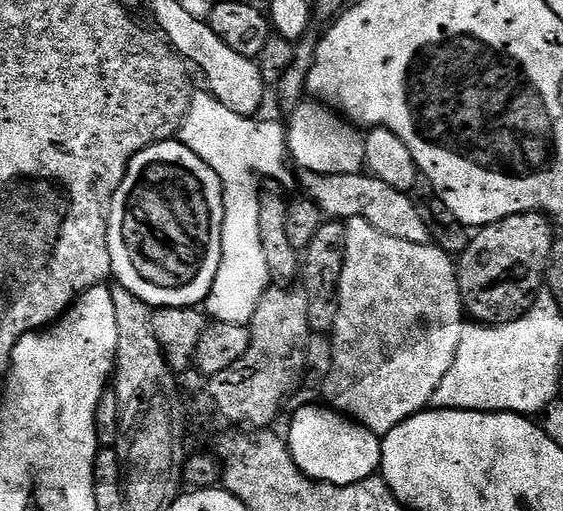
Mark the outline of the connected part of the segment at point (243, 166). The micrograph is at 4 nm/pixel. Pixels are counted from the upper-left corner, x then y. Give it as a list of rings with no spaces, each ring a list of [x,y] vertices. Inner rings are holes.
[[[195,91],[190,98],[190,112],[184,118],[180,139],[182,143],[188,146],[188,150],[192,150],[204,162],[208,162],[208,166],[212,166],[212,170],[220,178],[222,183],[222,197],[224,198],[224,226],[222,227],[222,257],[220,258],[220,270],[216,270],[216,282],[212,282],[212,290],[208,294],[204,311],[211,321],[219,320],[220,322],[232,322],[233,324],[249,325],[250,320],[256,314],[256,306],[260,306],[260,298],[265,294],[266,289],[271,287],[272,277],[268,270],[268,261],[264,258],[264,246],[260,242],[260,189],[258,183],[261,180],[286,180],[290,176],[290,172],[286,169],[288,165],[288,132],[285,127],[282,128],[274,120],[260,120],[253,116],[241,116],[235,112],[228,110],[223,102],[220,102],[209,91]]]

